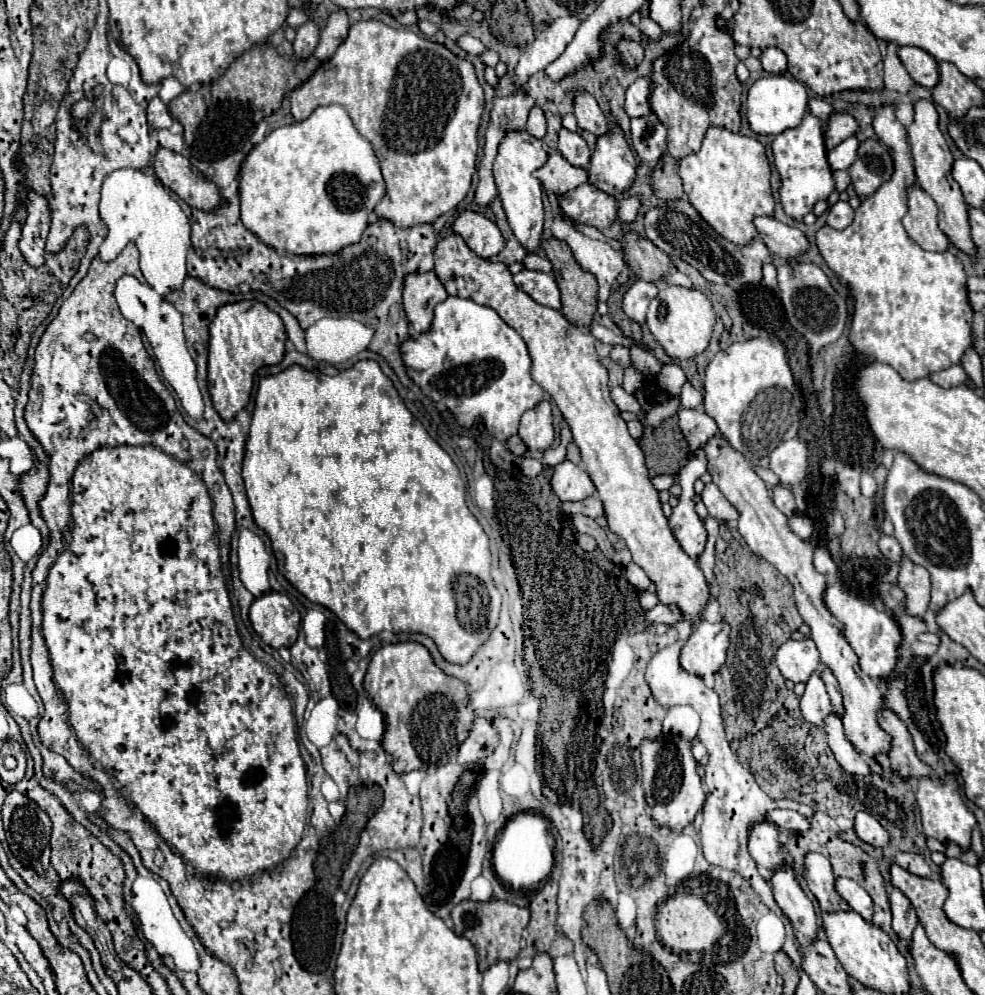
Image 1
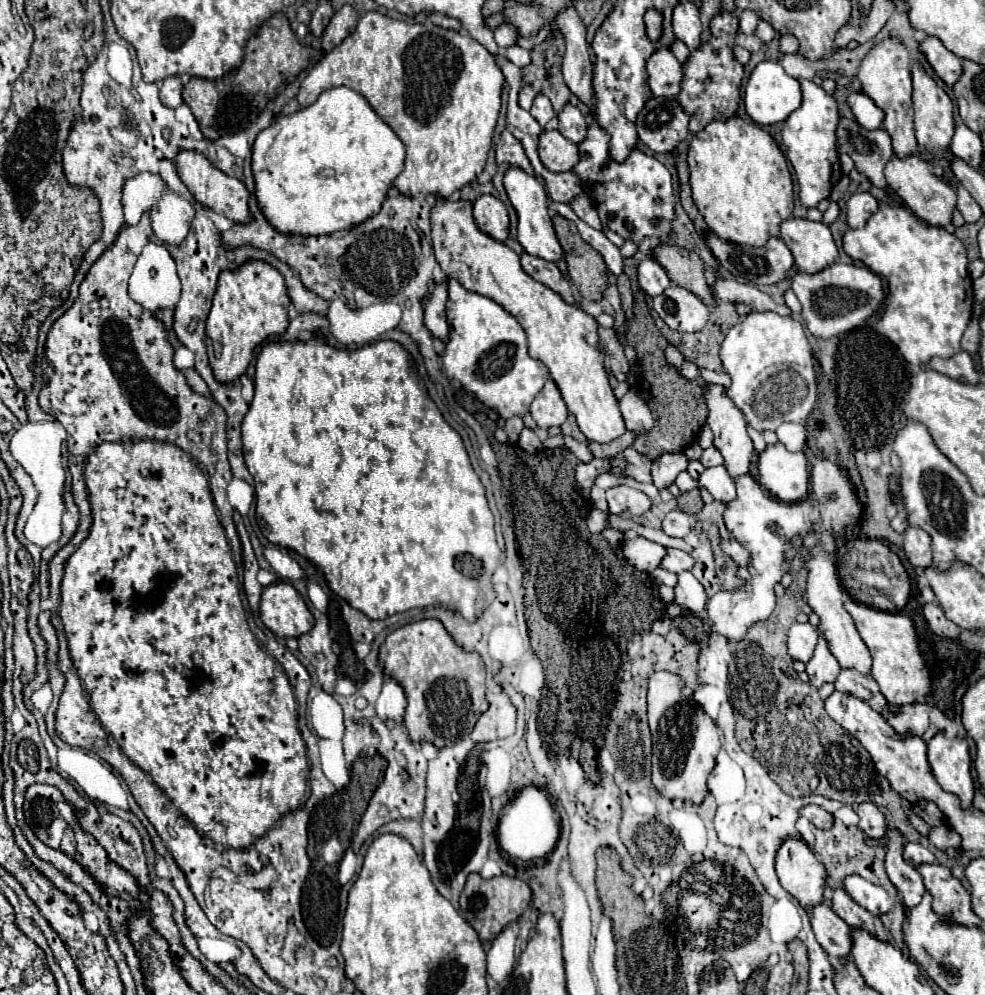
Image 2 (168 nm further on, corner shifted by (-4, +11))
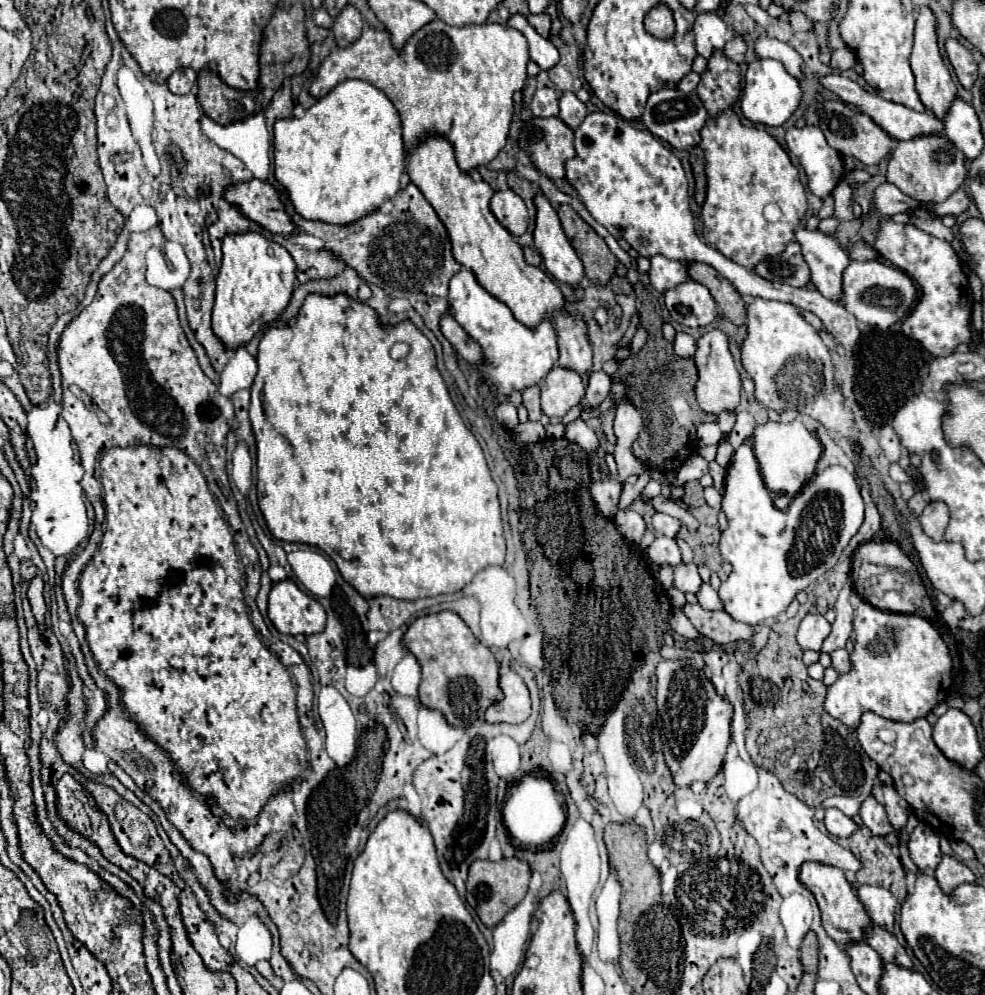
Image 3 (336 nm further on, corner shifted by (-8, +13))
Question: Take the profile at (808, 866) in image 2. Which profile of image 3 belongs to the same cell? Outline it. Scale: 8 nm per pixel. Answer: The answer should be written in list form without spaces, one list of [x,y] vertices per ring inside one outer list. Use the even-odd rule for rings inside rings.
[[[805,863],[801,867],[801,881],[815,895],[819,909],[821,909],[821,917],[823,917],[823,927],[833,941],[837,941],[843,949],[847,949],[853,943],[865,941],[865,933],[873,927],[873,921],[867,915],[855,889],[851,887],[851,883],[847,881],[847,877],[841,869],[821,865],[821,863]]]

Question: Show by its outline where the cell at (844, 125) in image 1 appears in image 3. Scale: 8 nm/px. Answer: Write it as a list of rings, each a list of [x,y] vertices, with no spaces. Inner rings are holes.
[[[848,47],[835,50],[832,53],[829,66],[833,70],[848,70],[853,68],[856,63],[856,57],[853,52]]]

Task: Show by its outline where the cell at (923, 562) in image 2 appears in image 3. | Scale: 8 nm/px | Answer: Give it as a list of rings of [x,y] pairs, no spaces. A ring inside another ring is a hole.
[[[931,501],[923,509],[923,513],[919,515],[919,519],[921,519],[921,525],[925,527],[925,533],[931,539],[941,541],[943,533],[945,533],[945,527],[949,523],[949,507],[943,501]]]

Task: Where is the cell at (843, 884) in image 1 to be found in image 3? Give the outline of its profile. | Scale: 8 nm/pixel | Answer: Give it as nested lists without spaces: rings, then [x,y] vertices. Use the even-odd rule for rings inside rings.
[[[863,885],[857,889],[859,901],[867,909],[869,917],[873,919],[875,925],[881,929],[893,933],[895,927],[895,907],[897,899],[893,899],[891,891],[885,891],[883,887],[873,887],[873,885]]]

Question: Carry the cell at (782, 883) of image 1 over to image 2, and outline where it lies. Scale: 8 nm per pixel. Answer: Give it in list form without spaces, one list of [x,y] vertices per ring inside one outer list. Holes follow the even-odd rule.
[[[817,903],[807,913],[819,945],[845,963],[849,959],[849,925],[827,903]]]

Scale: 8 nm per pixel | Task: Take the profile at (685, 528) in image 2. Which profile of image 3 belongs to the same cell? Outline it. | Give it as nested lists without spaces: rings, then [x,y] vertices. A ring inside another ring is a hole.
[[[655,511],[653,513],[653,527],[657,533],[661,535],[667,535],[667,537],[675,537],[679,533],[679,527],[681,527],[681,521],[671,517],[671,515],[665,515],[665,513],[659,513]]]

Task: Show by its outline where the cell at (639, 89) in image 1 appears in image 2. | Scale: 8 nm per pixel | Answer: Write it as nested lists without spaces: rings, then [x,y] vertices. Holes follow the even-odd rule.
[[[667,47],[657,49],[647,59],[645,71],[647,71],[647,85],[653,97],[675,97],[679,93],[681,63]]]

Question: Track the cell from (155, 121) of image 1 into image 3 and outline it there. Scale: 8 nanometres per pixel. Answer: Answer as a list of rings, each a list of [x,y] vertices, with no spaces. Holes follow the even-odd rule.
[[[179,69],[175,71],[169,79],[167,79],[167,85],[173,93],[177,95],[185,95],[185,93],[191,93],[195,91],[195,83],[197,83],[197,71],[193,69]]]

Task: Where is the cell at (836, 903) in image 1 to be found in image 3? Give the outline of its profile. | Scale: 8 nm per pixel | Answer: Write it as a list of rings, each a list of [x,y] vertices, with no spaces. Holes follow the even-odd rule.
[[[873,925],[873,929],[869,931],[867,935],[867,943],[883,957],[885,963],[895,963],[899,967],[905,967],[905,969],[913,969],[913,961],[911,957],[907,955],[907,951],[899,945],[899,941],[889,935],[885,929]]]

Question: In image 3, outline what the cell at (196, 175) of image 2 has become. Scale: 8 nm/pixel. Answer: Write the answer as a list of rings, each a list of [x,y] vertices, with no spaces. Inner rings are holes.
[[[251,179],[249,183],[229,187],[229,191],[225,191],[225,199],[233,199],[233,203],[237,203],[241,211],[245,211],[245,217],[253,219],[261,227],[267,227],[271,233],[297,233],[297,227],[285,211],[279,191],[267,181]]]

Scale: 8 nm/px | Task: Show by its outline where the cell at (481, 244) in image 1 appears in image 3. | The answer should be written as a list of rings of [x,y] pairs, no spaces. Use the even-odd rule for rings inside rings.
[[[497,191],[491,199],[491,211],[495,213],[497,221],[515,237],[523,235],[529,227],[529,215],[523,199],[511,191]]]

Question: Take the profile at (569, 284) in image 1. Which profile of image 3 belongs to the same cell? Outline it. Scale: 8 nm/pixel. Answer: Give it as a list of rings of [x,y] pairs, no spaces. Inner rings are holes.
[[[561,205],[557,209],[561,225],[567,239],[575,247],[579,259],[585,265],[585,275],[595,285],[607,285],[615,273],[617,257],[609,251],[603,237],[599,237],[593,227],[589,227],[571,205]]]

